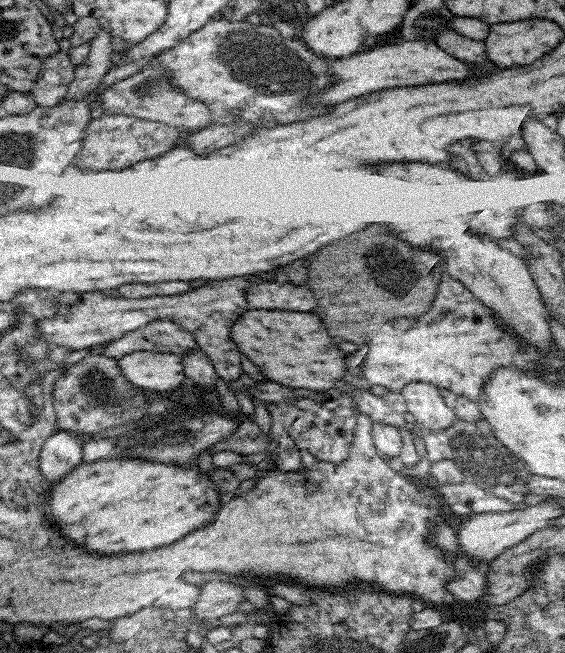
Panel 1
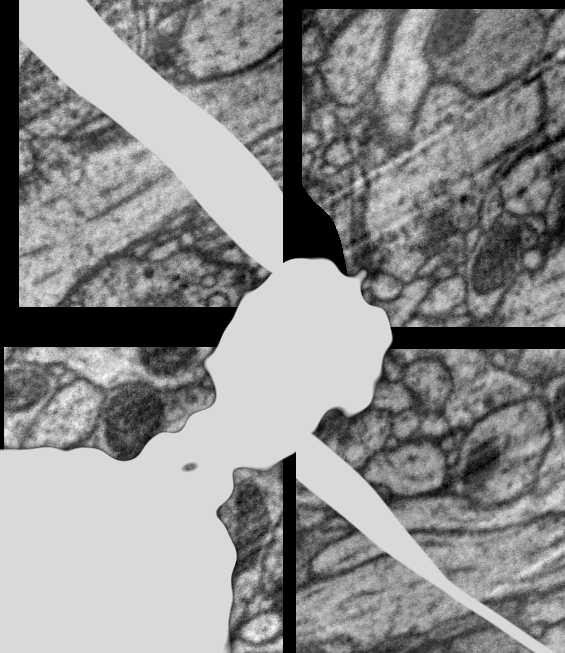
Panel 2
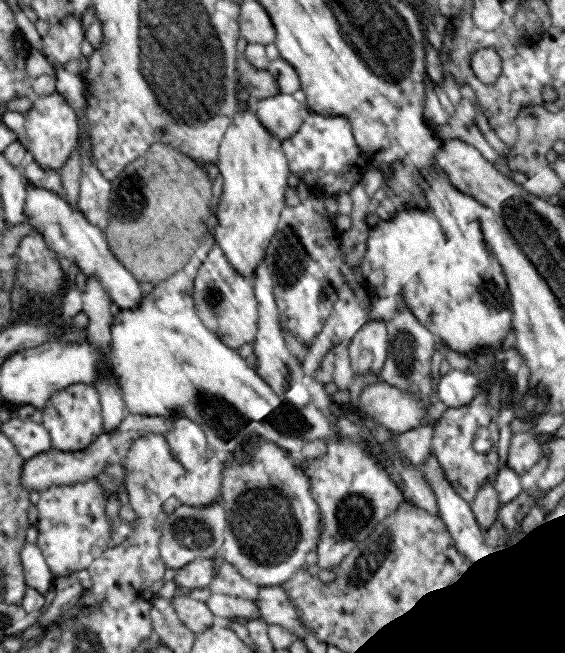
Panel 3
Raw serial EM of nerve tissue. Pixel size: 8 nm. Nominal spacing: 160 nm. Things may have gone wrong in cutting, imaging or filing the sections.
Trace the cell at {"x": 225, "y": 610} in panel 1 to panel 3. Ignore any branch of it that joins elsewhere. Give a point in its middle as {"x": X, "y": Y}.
{"x": 468, "y": 169}

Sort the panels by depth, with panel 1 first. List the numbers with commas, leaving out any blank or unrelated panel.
1, 2, 3

